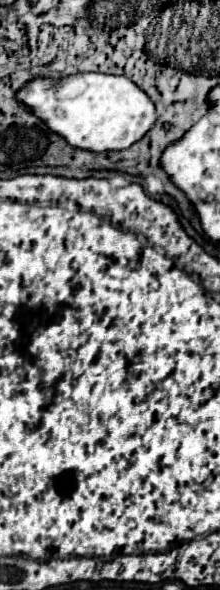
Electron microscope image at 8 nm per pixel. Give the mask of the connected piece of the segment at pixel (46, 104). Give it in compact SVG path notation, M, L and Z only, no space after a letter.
M87 72L87 74L73 74L63 80L49 80L49 78L35 78L17 94L21 102L25 102L45 124L63 136L71 146L93 150L93 152L105 152L105 150L125 150L131 144L139 142L157 122L157 110L153 100L129 78L115 76L115 74L99 74L99 72Z

